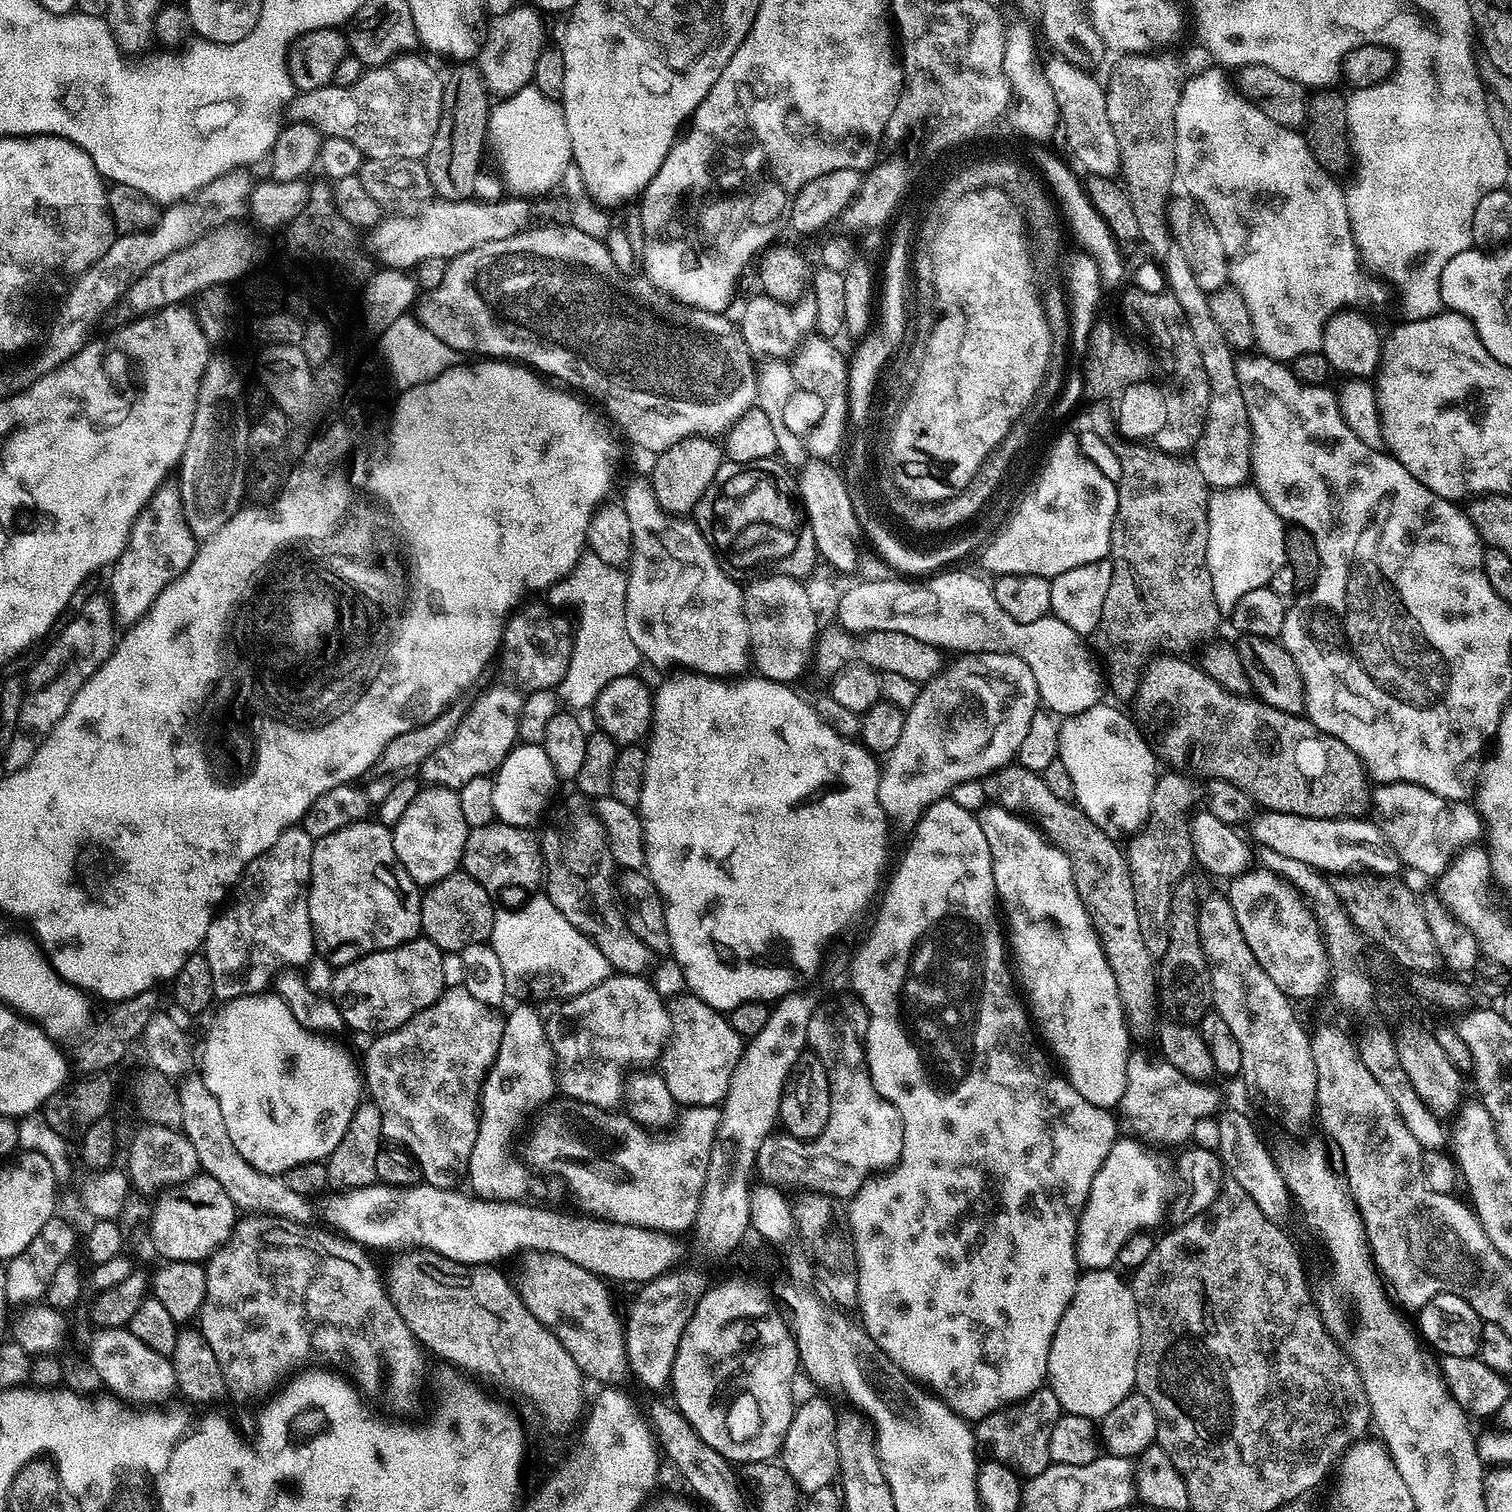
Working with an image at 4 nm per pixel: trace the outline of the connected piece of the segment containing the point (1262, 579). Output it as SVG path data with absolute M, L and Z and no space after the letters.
M1255 487L1226 488L1209 495L1208 569L1220 613L1232 613L1244 594L1271 585L1274 574L1286 563L1285 531L1285 521Z

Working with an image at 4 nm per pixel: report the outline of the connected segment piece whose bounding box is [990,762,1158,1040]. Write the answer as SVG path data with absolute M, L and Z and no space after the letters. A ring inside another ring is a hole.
M1013 762L991 777L990 796L1003 807L1019 809L1019 804L1032 808L1031 817L1035 819L1042 832L1066 854L1074 874L1074 886L1082 898L1088 912L1092 915L1092 924L1100 936L1114 982L1118 986L1120 1001L1124 1007L1124 1018L1128 1021L1128 1035L1144 1040L1158 1028L1156 1020L1156 1002L1158 1004L1158 976L1154 971L1154 958L1142 942L1138 930L1137 911L1134 904L1134 890L1131 889L1131 875L1128 873L1128 861L1117 841L1077 808L1072 800L1057 798L1046 786L1043 775L1031 772L1020 763Z

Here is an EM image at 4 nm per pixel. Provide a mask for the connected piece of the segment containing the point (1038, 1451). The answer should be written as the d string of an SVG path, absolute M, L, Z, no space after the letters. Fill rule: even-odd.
M1032 1392L1027 1400L1015 1400L1013 1404L986 1414L974 1424L977 1445L983 1451L985 1448L991 1459L1010 1466L1021 1478L1042 1474L1042 1470L1046 1470L1053 1463L1050 1456L1050 1438L1061 1413L1057 1405L1045 1396L1040 1392Z

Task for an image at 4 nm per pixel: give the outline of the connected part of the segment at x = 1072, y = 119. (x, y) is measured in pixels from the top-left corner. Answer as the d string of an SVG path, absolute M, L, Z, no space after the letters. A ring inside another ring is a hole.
M1053 55L1043 63L1044 74L1058 105L1061 133L1067 148L1077 162L1091 176L1113 179L1121 171L1120 150L1106 110L1106 93L1101 84L1087 69L1072 64L1064 56Z

